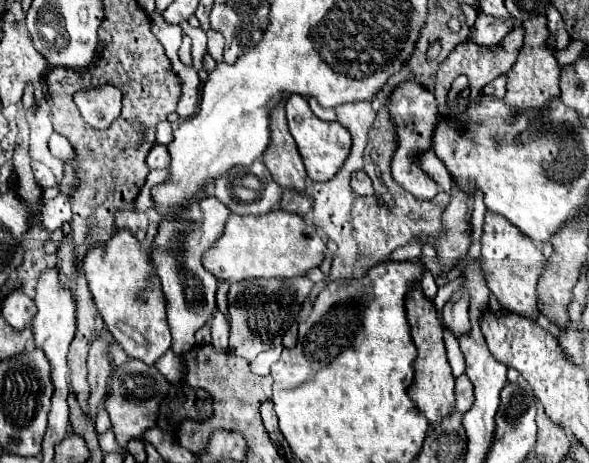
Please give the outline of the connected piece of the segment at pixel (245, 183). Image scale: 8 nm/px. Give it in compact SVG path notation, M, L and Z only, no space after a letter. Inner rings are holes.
M257 161L251 167L235 165L229 173L217 177L215 197L239 215L263 215L281 201L283 189L265 175ZM255 175L255 177L249 177Z

